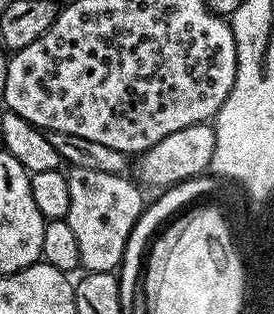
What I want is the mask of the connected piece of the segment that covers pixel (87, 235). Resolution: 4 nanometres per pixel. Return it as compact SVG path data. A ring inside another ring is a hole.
M74 167L68 172L68 177L71 193L68 221L71 233L75 233L75 241L79 244L81 267L86 272L116 272L125 255L129 234L141 215L142 188L132 178L129 180L125 175L99 173L99 169Z

